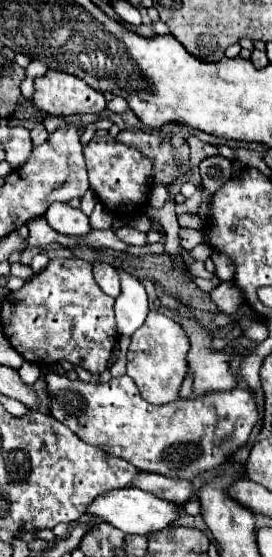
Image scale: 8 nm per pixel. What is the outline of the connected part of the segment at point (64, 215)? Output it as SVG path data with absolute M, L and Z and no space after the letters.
M68 203L50 205L44 217L50 223L50 227L62 235L86 237L92 231L90 217L80 209L72 209Z

